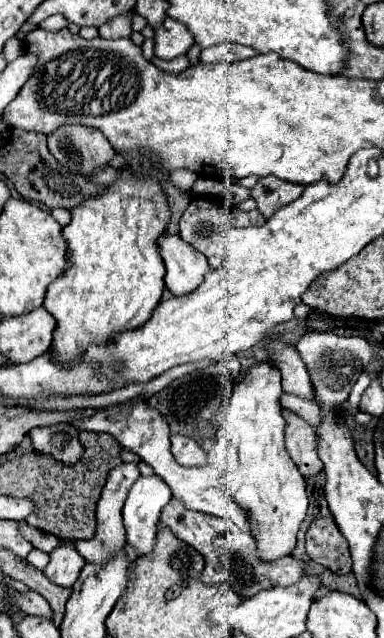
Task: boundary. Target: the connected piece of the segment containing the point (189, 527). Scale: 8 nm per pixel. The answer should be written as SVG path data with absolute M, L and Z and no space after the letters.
M174 498L166 504L166 508L162 508L160 526L172 530L176 538L184 540L204 556L206 568L202 572L202 582L230 584L240 598L250 598L262 590L270 590L276 586L292 586L306 576L308 564L304 560L298 560L294 554L278 562L258 562L258 550L252 534L240 534L232 522L188 510L186 506L182 506L182 502L176 502Z

